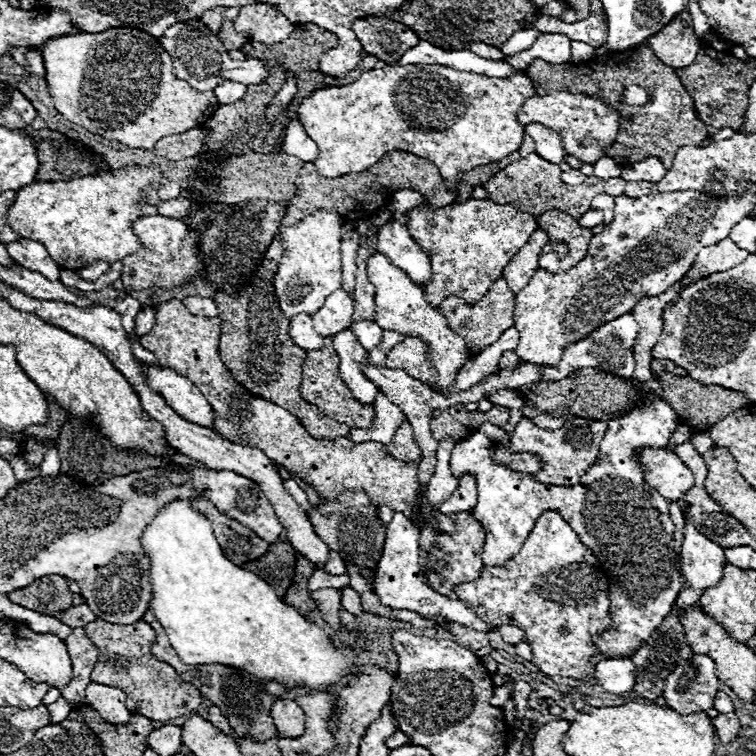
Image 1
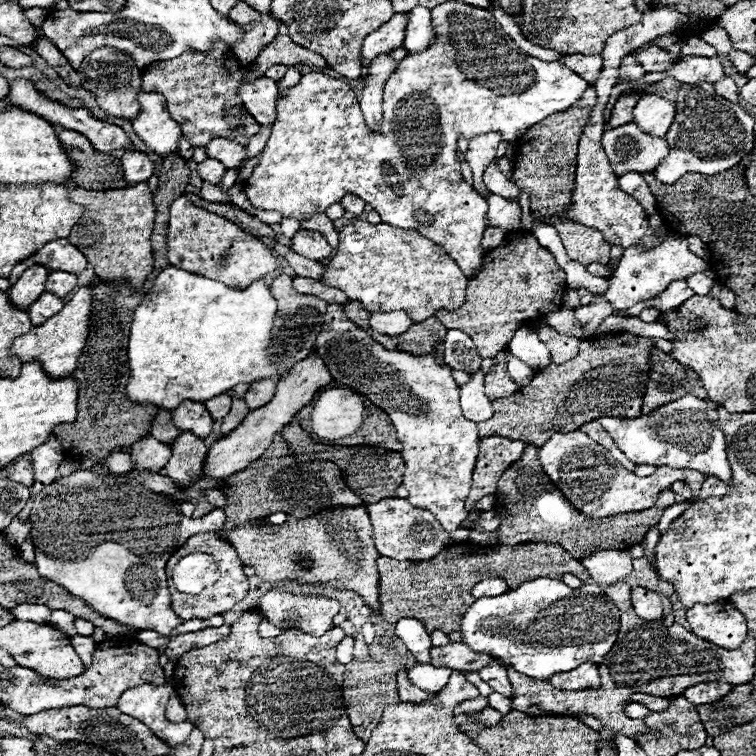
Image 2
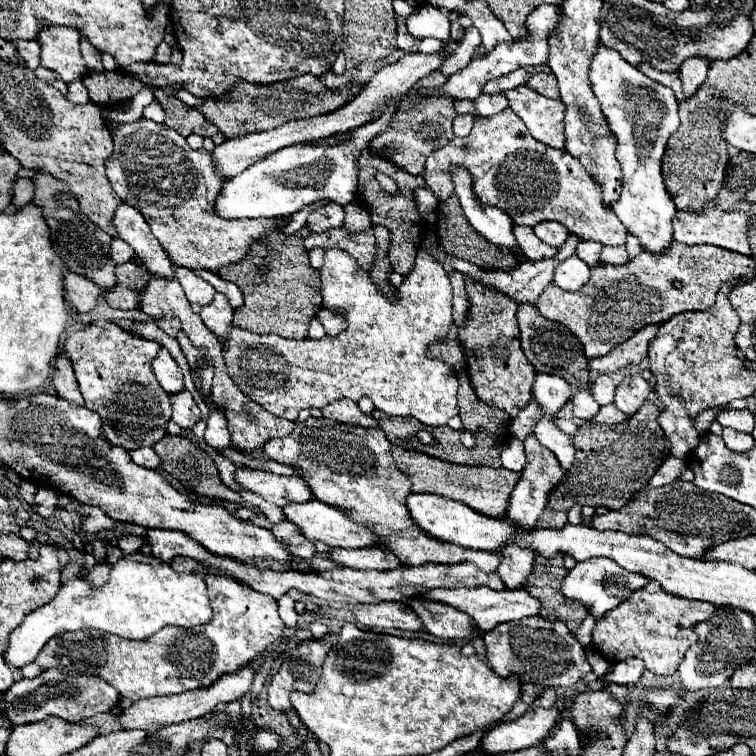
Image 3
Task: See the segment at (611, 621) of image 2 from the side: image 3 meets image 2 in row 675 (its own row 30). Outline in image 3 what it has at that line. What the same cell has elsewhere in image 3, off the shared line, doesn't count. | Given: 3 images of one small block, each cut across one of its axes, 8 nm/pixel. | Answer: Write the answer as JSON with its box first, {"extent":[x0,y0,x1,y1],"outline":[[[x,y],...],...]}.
{"extent":[432,4,562,100],"outline":[[[542,4],[538,8],[534,8],[530,12],[530,16],[526,18],[526,34],[520,36],[518,40],[514,42],[502,42],[498,44],[492,52],[486,52],[478,58],[472,58],[468,66],[464,66],[462,70],[454,72],[448,76],[446,84],[442,84],[440,88],[436,88],[432,94],[438,96],[438,94],[444,94],[444,96],[450,96],[450,98],[456,98],[456,100],[474,100],[480,96],[482,92],[482,86],[488,82],[488,80],[494,80],[494,78],[500,78],[504,74],[510,74],[518,68],[526,68],[526,66],[542,66],[548,62],[548,50],[550,50],[550,34],[552,30],[556,30],[558,22],[560,22],[560,14],[562,14],[562,6],[550,6],[550,4]]]}

